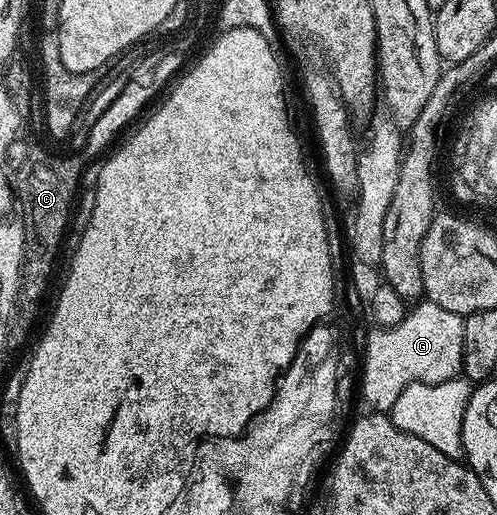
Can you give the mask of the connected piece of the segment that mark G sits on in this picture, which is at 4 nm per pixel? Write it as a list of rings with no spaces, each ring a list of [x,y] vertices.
[[[430,301],[418,302],[395,326],[374,326],[365,341],[361,391],[379,413],[390,412],[393,402],[411,383],[441,384],[456,378],[463,368],[464,316]]]

